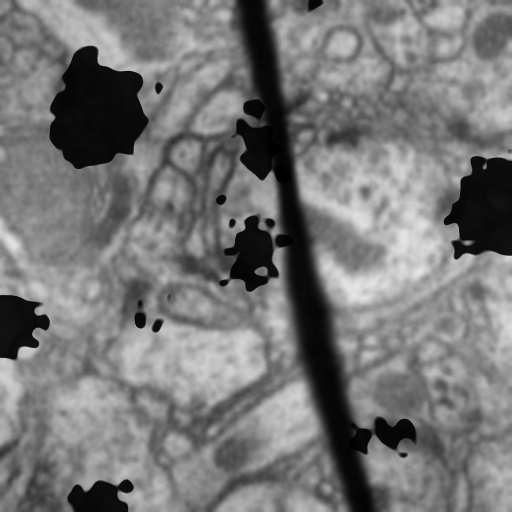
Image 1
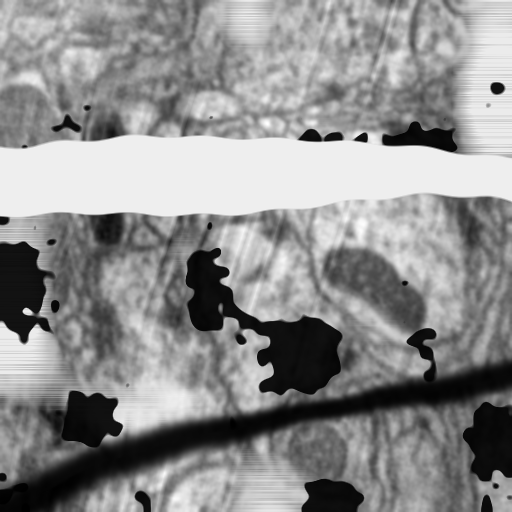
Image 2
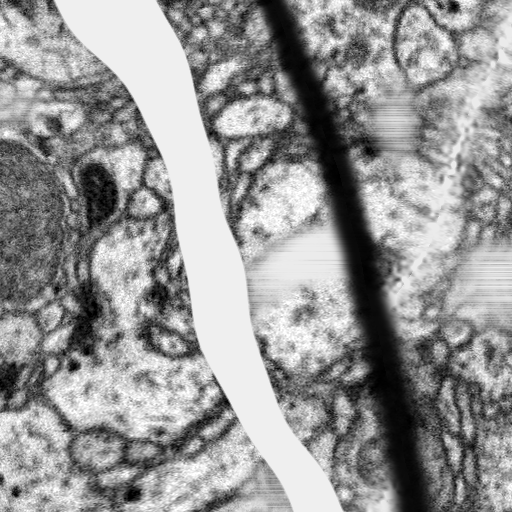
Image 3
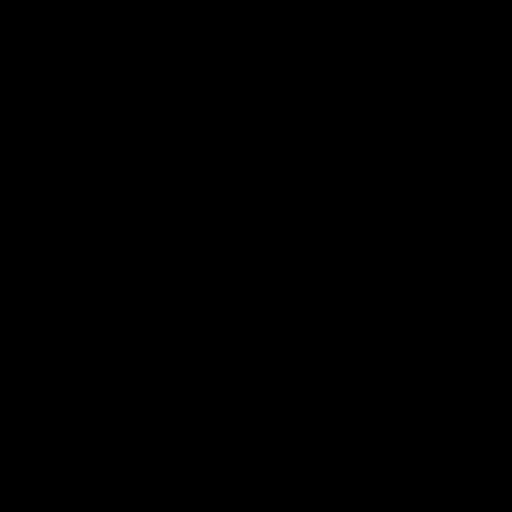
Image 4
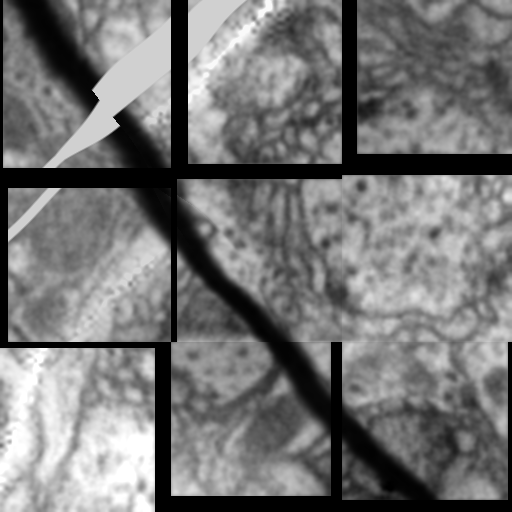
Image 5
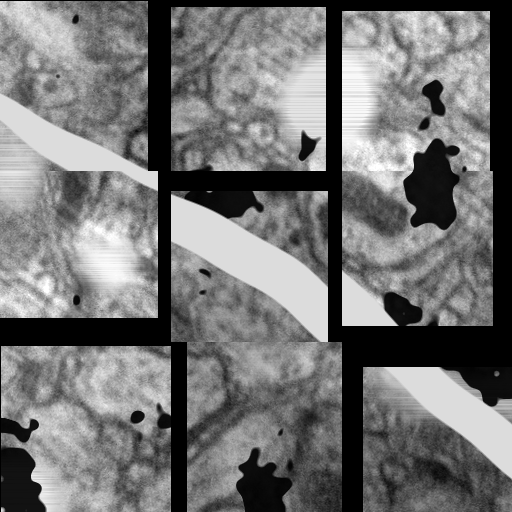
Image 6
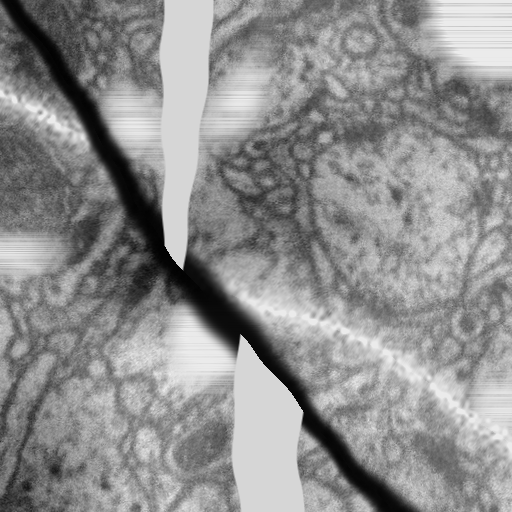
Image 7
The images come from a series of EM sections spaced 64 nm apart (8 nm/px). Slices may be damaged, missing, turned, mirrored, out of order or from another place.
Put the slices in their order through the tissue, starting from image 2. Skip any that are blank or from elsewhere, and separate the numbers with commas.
2, 3, 6, 1, 7, 5

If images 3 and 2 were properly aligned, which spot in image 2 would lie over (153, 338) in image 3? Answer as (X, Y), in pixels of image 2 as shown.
(176, 365)

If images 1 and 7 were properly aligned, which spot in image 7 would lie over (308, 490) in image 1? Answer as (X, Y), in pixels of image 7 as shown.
(323, 488)

